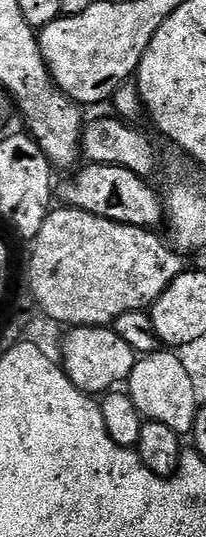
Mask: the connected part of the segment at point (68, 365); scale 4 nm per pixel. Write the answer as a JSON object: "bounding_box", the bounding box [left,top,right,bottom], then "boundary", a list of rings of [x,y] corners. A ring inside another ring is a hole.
{"bounding_box":[60,325,139,395],"boundary":[[[79,325],[64,334],[60,364],[65,374],[79,387],[79,391],[90,395],[104,395],[129,380],[131,371],[137,366],[139,355],[111,327],[104,325]]]}

